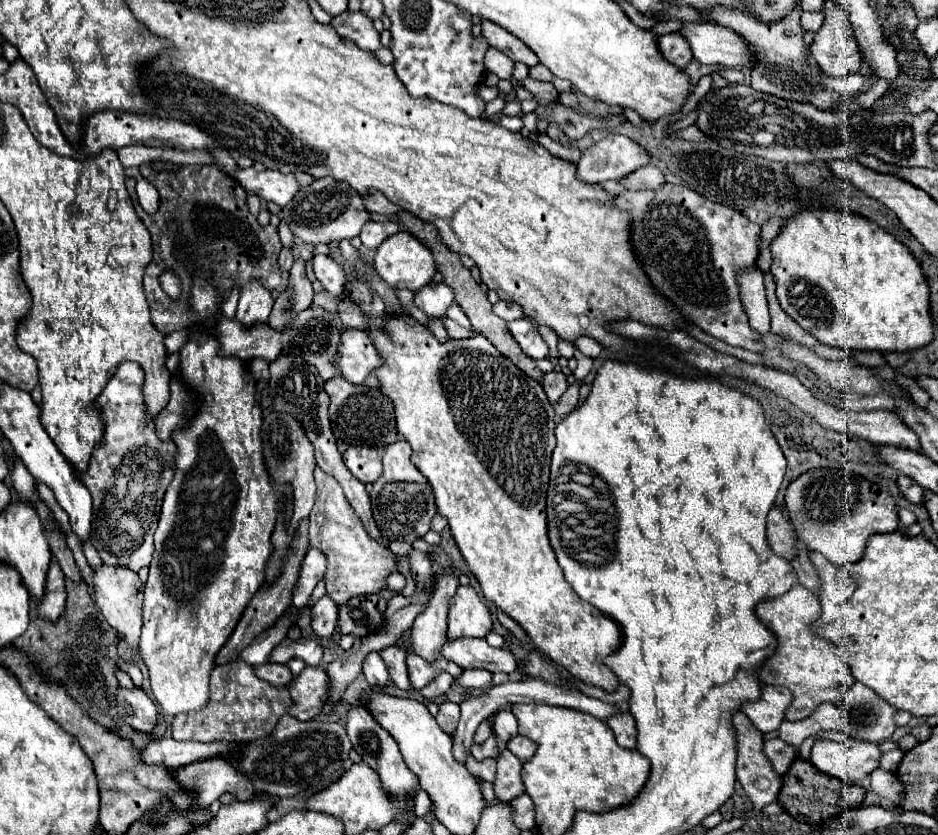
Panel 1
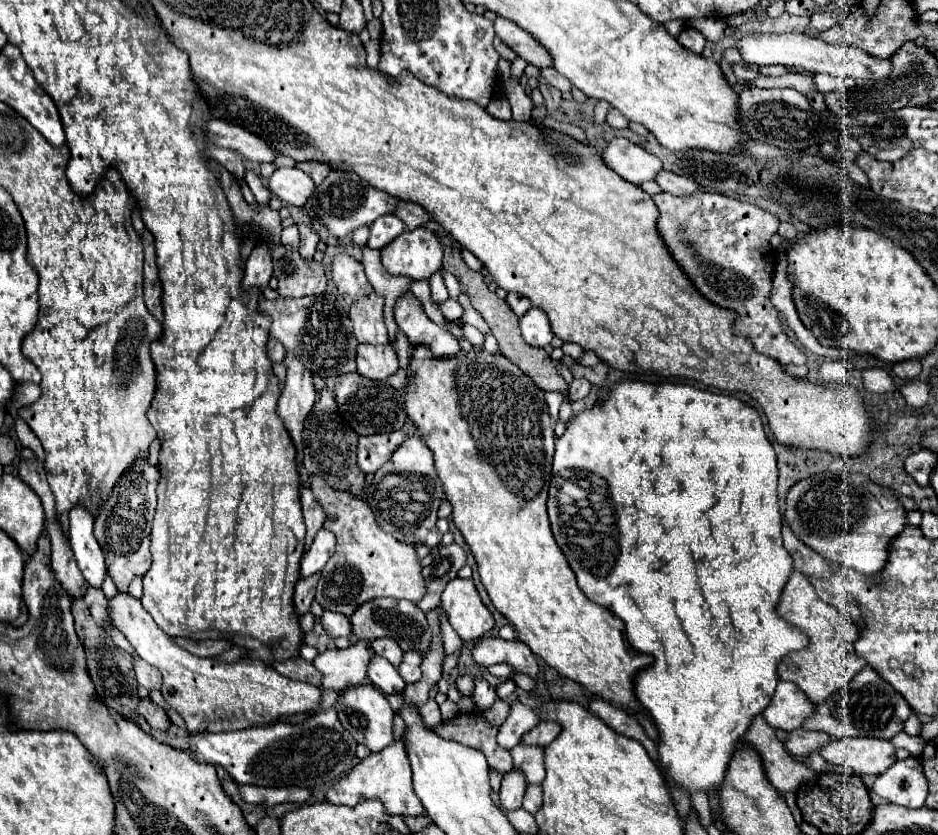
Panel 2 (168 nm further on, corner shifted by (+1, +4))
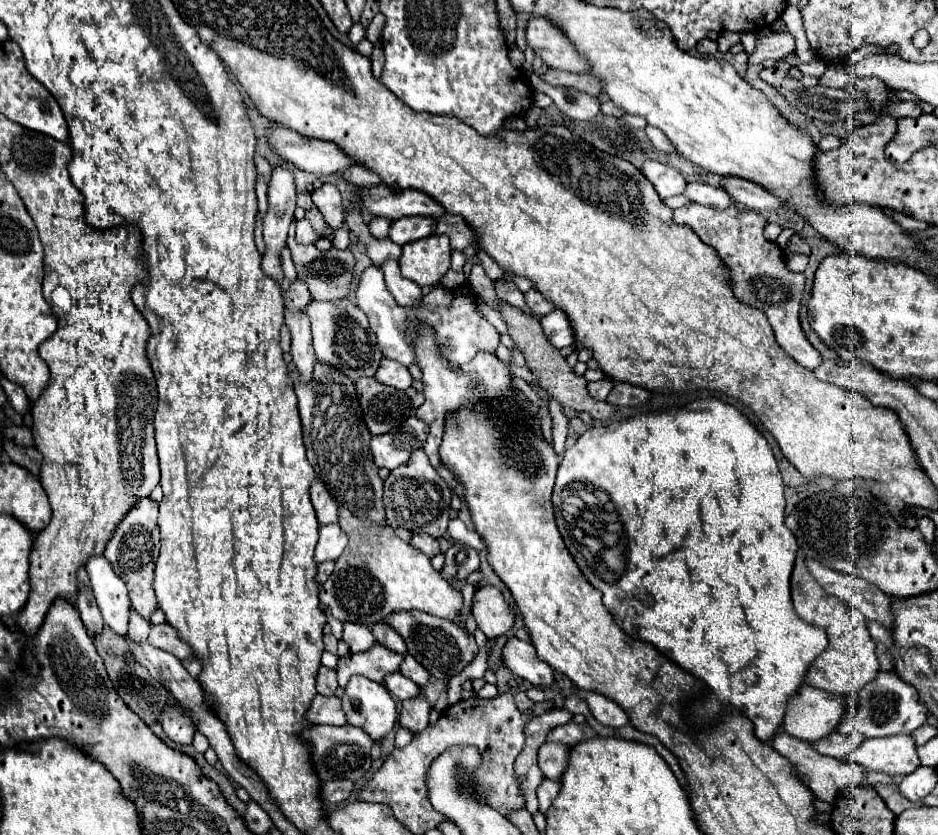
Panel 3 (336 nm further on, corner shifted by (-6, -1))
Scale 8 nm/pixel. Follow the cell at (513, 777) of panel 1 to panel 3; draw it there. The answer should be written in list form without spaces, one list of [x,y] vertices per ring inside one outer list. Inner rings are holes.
[[[551,741],[543,743],[539,749],[539,765],[541,765],[545,777],[559,779],[569,765],[569,753],[571,753],[569,745],[551,743]]]

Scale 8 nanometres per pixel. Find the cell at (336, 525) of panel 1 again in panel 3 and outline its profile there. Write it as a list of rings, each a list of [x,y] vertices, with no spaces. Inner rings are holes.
[[[339,509],[339,525],[345,529],[349,543],[343,551],[343,555],[339,557],[339,561],[335,563],[335,571],[331,573],[331,577],[321,585],[321,593],[319,599],[321,603],[327,607],[327,611],[343,621],[343,623],[361,623],[361,625],[375,625],[381,623],[385,617],[389,617],[391,613],[397,611],[423,611],[447,621],[455,621],[463,609],[463,595],[461,591],[455,591],[453,585],[449,585],[439,571],[433,569],[431,559],[423,553],[419,553],[417,549],[413,549],[407,541],[399,539],[393,535],[391,527],[379,527],[379,525],[371,525],[371,521],[361,521],[359,517],[355,517],[349,509]]]

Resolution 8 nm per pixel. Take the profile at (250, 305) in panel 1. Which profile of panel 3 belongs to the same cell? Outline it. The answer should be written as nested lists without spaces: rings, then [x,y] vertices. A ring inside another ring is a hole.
[[[277,165],[271,171],[269,191],[267,191],[267,213],[263,217],[263,239],[267,243],[267,251],[263,255],[263,269],[275,277],[276,281],[283,281],[281,271],[281,249],[287,241],[289,225],[295,221],[293,211],[297,205],[295,193],[295,177],[289,169]]]

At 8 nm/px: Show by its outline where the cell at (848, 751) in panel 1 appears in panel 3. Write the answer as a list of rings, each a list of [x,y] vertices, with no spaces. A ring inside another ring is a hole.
[[[903,733],[865,739],[849,759],[863,765],[867,771],[885,771],[893,777],[913,773],[921,765],[913,737]]]

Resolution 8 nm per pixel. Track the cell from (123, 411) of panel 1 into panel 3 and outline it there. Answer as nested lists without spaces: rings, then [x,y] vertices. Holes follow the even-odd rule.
[[[147,497],[145,501],[139,501],[139,505],[135,505],[135,509],[131,509],[131,513],[127,513],[127,519],[121,521],[113,539],[107,543],[105,557],[111,563],[117,577],[121,577],[123,583],[127,585],[129,597],[133,601],[133,609],[143,619],[151,619],[153,611],[157,609],[157,599],[155,599],[155,591],[153,591],[153,569],[155,569],[155,561],[159,557],[157,503],[153,503]]]

